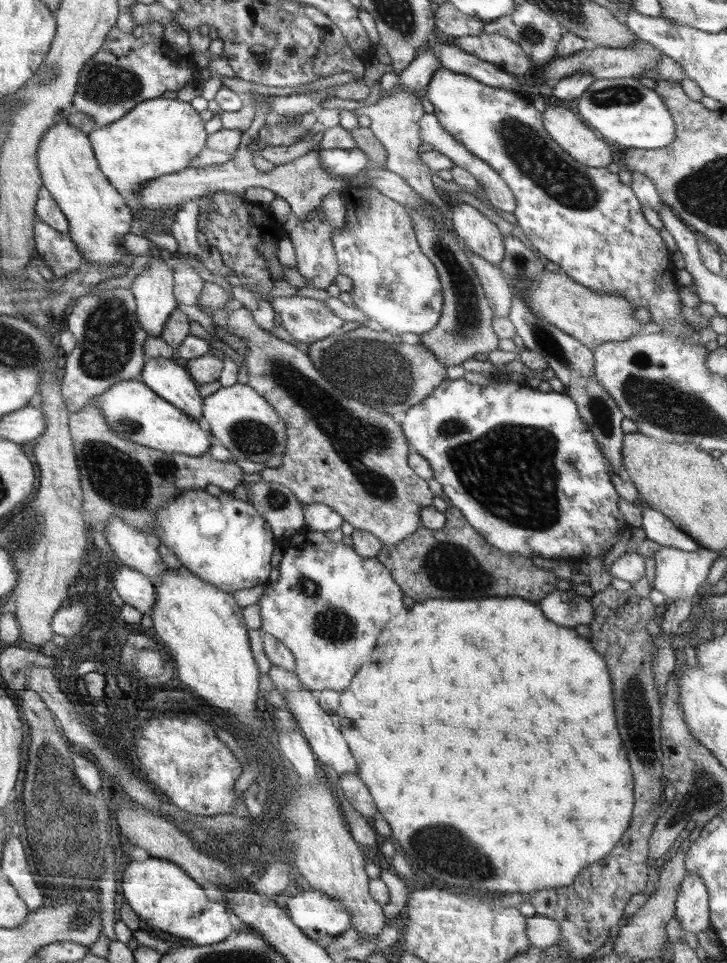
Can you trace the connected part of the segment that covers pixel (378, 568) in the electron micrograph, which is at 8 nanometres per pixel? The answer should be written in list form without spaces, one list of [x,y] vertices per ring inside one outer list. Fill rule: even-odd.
[[[306,528],[294,536],[279,539],[276,548],[275,563],[280,575],[277,582],[265,588],[258,602],[262,617],[260,629],[290,647],[296,657],[294,672],[304,689],[315,693],[332,690],[342,694],[351,686],[359,668],[372,656],[376,640],[387,628],[388,620],[398,616],[404,608],[403,588],[396,583],[391,569],[376,557],[364,558],[354,547],[342,541],[328,540],[325,532]]]

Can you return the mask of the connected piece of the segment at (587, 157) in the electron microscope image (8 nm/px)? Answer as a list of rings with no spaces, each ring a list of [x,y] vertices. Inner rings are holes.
[[[545,106],[543,124],[556,143],[574,159],[590,168],[606,168],[612,158],[612,148],[591,125],[586,125],[568,108]]]

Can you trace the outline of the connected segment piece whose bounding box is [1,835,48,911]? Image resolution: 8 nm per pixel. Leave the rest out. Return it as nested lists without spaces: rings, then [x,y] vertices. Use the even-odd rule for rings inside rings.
[[[11,835],[6,839],[1,874],[8,876],[12,884],[19,888],[20,896],[27,901],[28,908],[35,911],[48,904],[46,896],[42,895],[45,889],[40,885],[40,878],[30,870],[26,848],[18,836]]]

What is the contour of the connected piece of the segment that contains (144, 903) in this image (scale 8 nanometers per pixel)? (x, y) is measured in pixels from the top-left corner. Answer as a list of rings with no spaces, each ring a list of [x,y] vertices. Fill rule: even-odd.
[[[148,857],[142,862],[129,861],[119,881],[122,894],[132,910],[159,932],[168,932],[192,940],[198,946],[206,946],[226,940],[234,930],[230,924],[230,914],[222,902],[212,902],[194,879],[173,862],[154,857]]]

